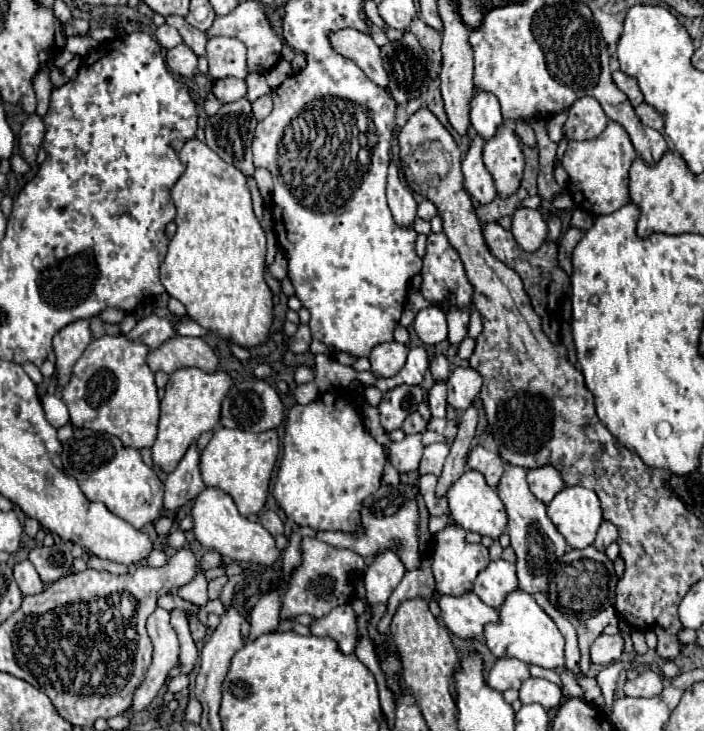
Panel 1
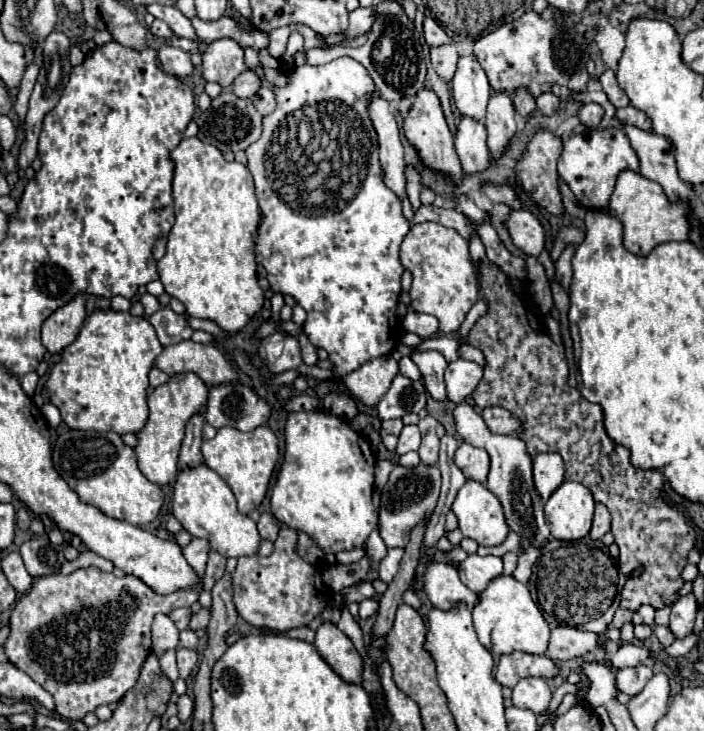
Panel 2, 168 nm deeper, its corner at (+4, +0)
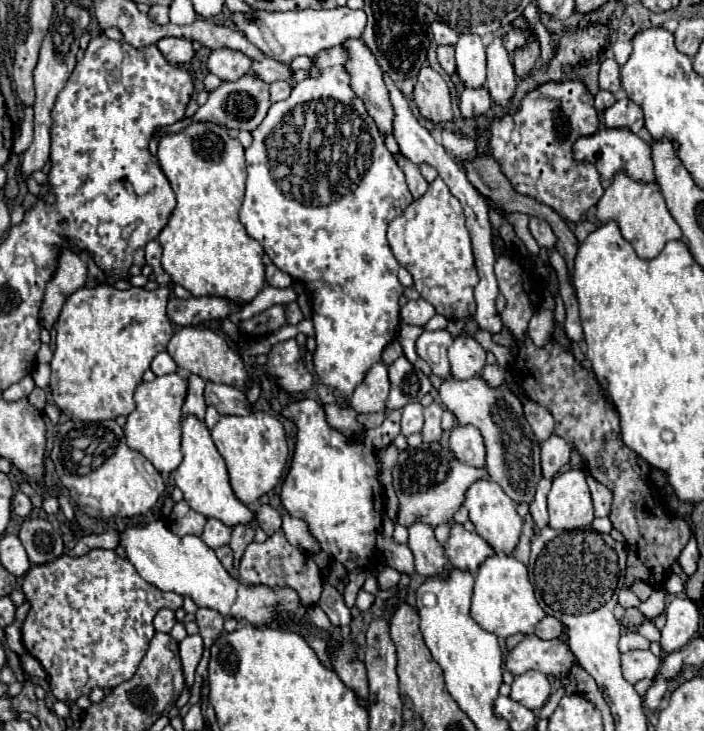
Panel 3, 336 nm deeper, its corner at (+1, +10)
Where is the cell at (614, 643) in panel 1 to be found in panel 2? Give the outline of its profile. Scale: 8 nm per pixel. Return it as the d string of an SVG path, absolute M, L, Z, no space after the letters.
M557 626L551 630L549 646L545 650L545 656L553 660L571 660L577 656L585 654L595 654L597 652L597 636L583 632L583 630L573 630L571 626Z

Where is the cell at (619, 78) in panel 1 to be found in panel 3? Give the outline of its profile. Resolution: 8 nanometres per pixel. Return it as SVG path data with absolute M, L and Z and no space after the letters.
M604 60L600 66L600 90L620 92L620 66L616 60Z

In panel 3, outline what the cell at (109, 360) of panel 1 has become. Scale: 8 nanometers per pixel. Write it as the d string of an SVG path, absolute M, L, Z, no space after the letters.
M160 262L156 264L156 282L158 288L148 292L144 288L130 288L126 292L116 290L110 284L102 284L96 288L80 288L72 296L68 296L64 310L56 324L56 350L50 362L50 390L54 404L70 418L70 420L110 420L118 416L128 416L136 410L134 392L142 382L142 374L150 368L150 362L156 354L166 350L174 330L170 320L166 318L166 302L172 294L172 280L162 270Z

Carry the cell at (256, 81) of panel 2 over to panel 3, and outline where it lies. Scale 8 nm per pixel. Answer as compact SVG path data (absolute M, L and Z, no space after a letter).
M268 56L264 60L254 60L250 74L256 76L258 80L264 80L266 84L272 84L276 80L290 80L292 78L292 70L288 68L288 64L276 62Z

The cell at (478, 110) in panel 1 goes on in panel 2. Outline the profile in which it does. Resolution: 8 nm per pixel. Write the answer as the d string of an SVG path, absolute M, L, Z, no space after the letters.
M473 54L459 56L455 78L451 80L453 100L455 106L463 116L471 118L485 118L487 100L491 94L491 86L487 82L487 74L483 72L481 64Z

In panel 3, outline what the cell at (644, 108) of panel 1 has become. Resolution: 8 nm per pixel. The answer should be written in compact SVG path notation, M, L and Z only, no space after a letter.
M622 96L612 104L610 108L604 110L604 124L608 128L620 128L626 126L634 134L638 134L644 128L644 112L638 104L634 104L630 98Z

